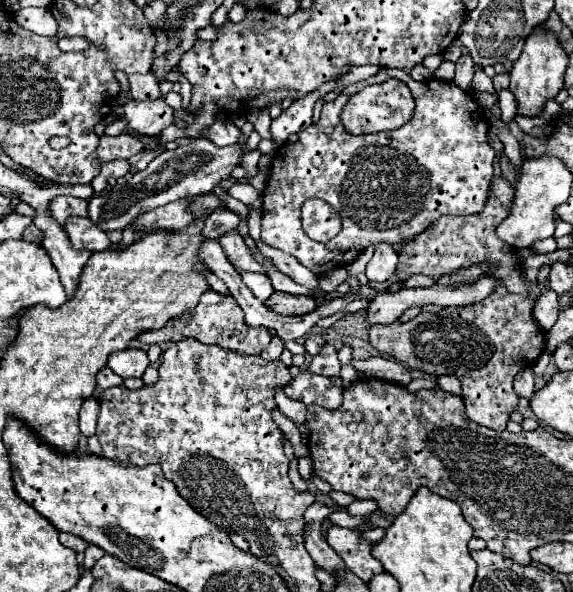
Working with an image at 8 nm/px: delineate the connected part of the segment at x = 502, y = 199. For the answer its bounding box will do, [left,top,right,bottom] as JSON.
[368,177,544,431]

